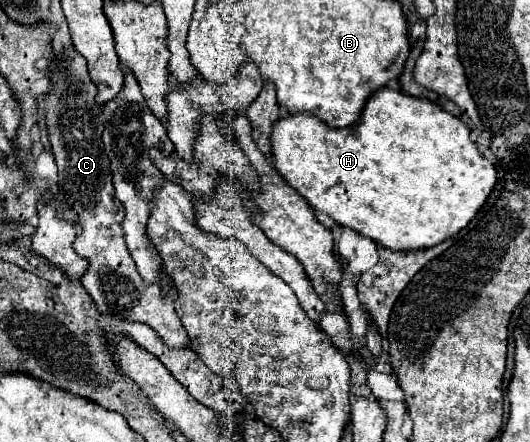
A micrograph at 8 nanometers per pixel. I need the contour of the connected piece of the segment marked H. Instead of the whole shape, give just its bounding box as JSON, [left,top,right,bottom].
[271,88,497,250]

